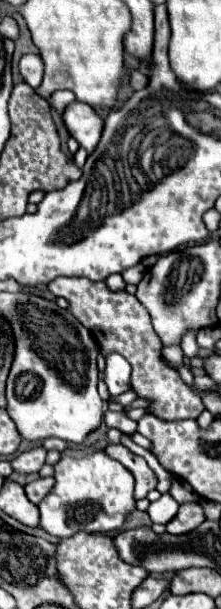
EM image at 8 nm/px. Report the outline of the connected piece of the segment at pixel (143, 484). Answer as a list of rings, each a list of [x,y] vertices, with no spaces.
[[[117,444],[117,446],[107,446],[105,454],[117,462],[121,462],[135,478],[135,500],[141,500],[147,496],[149,490],[153,490],[157,486],[157,476],[153,474],[153,470],[147,466],[147,462],[133,454],[131,450],[127,450],[125,446]]]

